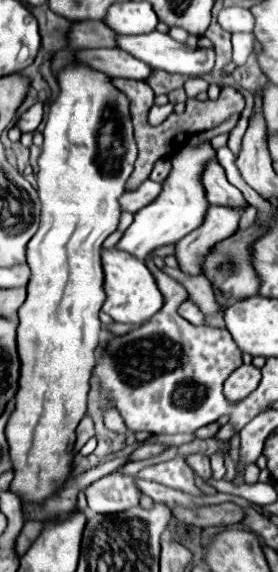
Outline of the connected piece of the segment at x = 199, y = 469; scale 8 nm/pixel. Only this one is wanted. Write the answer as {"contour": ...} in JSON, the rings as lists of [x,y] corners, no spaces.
{"contour":[[[196,453],[196,455],[186,457],[186,461],[188,461],[188,465],[194,469],[196,475],[200,475],[200,477],[206,479],[206,481],[212,479],[212,467],[210,467],[210,459],[208,459],[206,455]]]}

